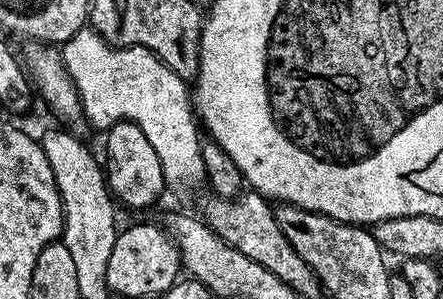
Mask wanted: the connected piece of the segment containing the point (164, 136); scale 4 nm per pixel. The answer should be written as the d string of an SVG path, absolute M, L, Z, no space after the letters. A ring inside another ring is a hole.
M88 25L81 27L79 33L75 33L65 43L60 44L59 50L67 73L72 77L75 89L81 98L88 126L108 129L118 121L137 123L139 129L146 135L147 141L151 141L151 149L159 153L165 186L170 192L172 190L193 191L197 186L205 183L205 170L201 156L203 135L195 118L191 91L186 80L179 78L160 57L148 51L147 48L113 47Z

